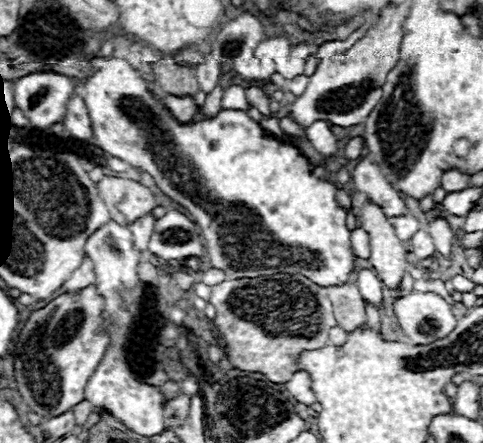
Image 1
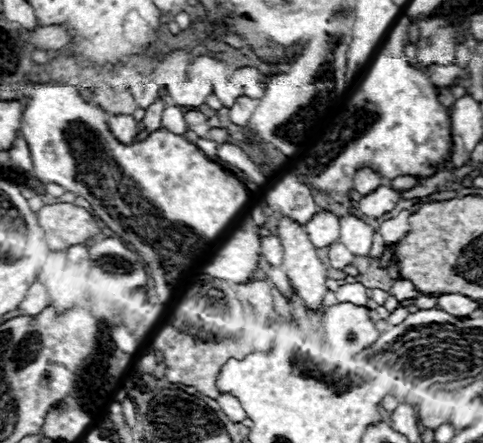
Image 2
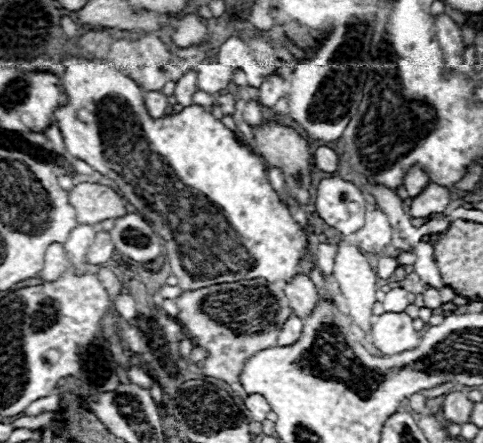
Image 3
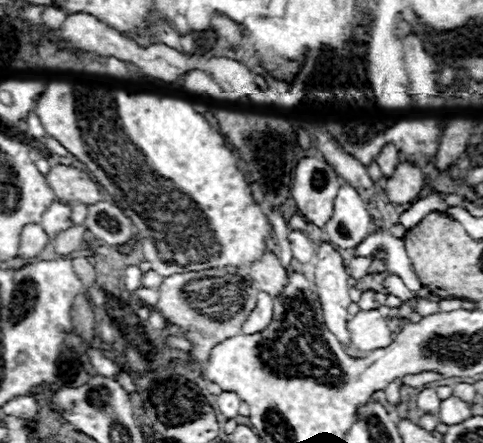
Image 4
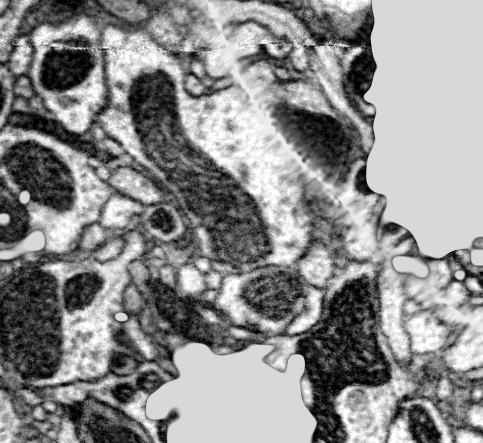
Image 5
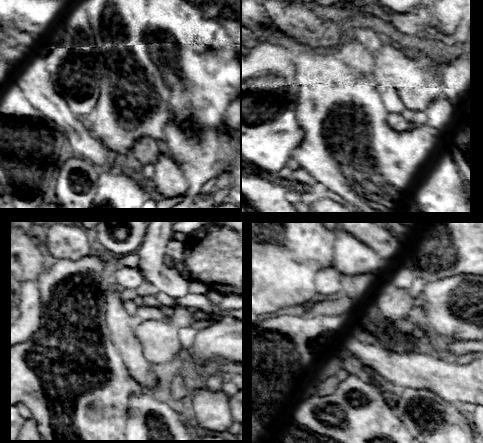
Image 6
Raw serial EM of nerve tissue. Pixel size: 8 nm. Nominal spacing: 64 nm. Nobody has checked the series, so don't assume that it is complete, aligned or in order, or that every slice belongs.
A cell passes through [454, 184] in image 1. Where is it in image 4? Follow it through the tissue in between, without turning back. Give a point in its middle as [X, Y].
[389, 158]

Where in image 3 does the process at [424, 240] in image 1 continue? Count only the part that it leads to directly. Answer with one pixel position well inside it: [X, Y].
[386, 267]

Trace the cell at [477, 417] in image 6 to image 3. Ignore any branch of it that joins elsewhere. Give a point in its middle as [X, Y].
[258, 405]

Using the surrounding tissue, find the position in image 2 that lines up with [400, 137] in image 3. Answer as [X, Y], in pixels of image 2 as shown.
[345, 129]

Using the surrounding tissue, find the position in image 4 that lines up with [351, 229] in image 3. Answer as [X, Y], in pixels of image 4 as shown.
[324, 217]

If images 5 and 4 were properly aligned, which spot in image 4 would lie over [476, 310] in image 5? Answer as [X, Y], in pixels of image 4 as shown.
[435, 319]

